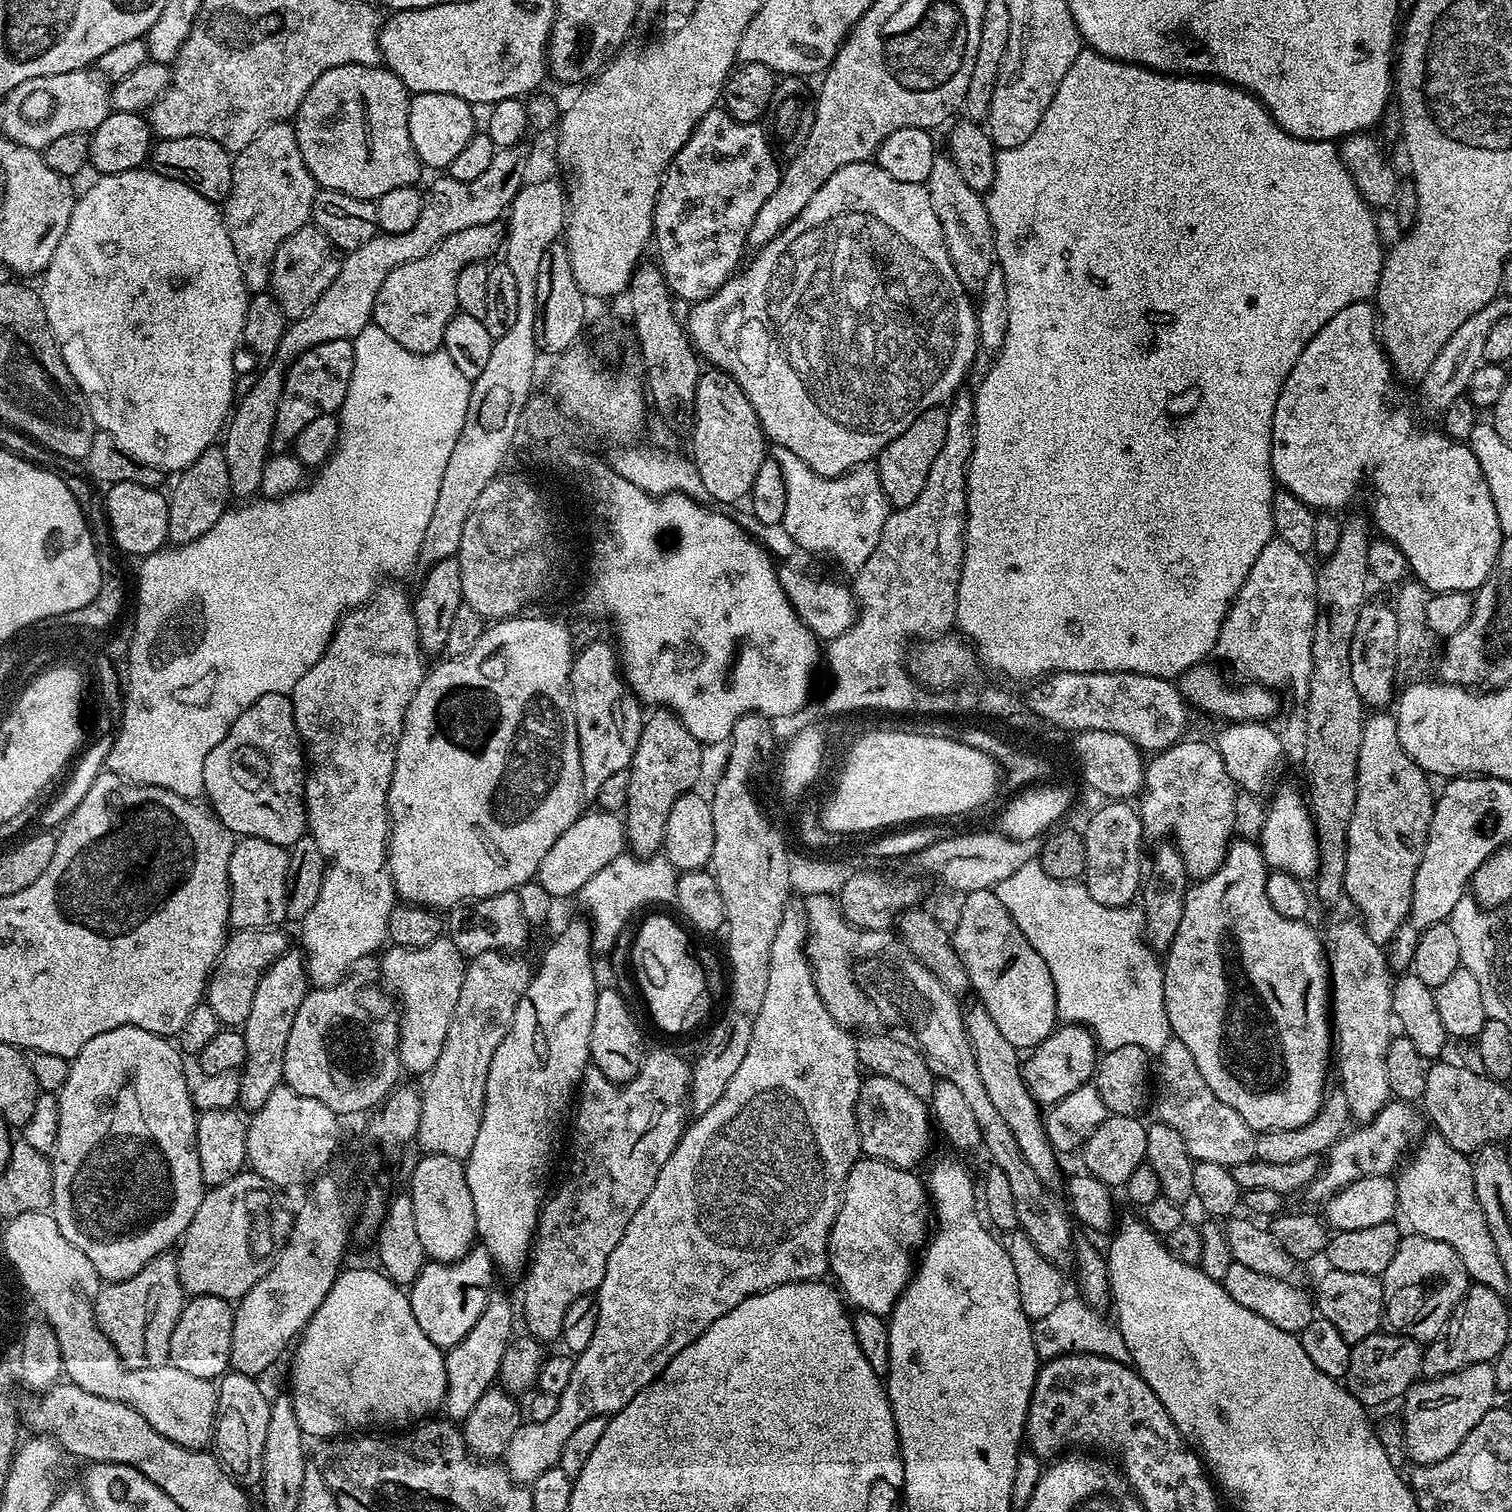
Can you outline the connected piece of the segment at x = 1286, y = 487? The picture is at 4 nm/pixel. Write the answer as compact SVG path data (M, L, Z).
M1363 300L1338 310L1338 314L1334 314L1334 318L1330 318L1330 322L1326 322L1326 326L1322 326L1322 330L1318 330L1318 334L1314 334L1314 338L1310 338L1310 342L1302 350L1298 362L1294 362L1294 370L1290 370L1290 374L1278 394L1278 402L1274 406L1274 418L1272 419L1272 474L1275 483L1283 491L1294 494L1294 498L1298 498L1313 510L1339 510L1338 508L1344 508L1351 502L1352 495L1356 492L1356 484L1362 483L1368 476L1369 482L1372 483L1373 517L1371 516L1371 519L1374 521L1375 531L1377 528L1380 531L1377 533L1383 539L1388 540L1398 550L1402 550L1411 575L1432 594L1437 592L1475 593L1476 589L1482 586L1482 582L1486 582L1486 578L1498 558L1502 539L1498 510L1494 510L1494 498L1490 498L1490 486L1486 486L1482 466L1478 466L1478 458L1474 458L1467 443L1450 439L1447 432L1443 430L1431 432L1430 429L1423 428L1422 425L1416 424L1410 409L1399 408L1395 404L1395 383L1397 384L1397 381L1394 379L1392 364L1388 361L1388 355L1381 348L1378 339L1378 317L1375 307L1369 301Z

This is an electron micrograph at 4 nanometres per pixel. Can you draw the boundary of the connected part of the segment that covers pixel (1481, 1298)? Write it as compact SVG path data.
M1473 1283L1464 1293L1458 1315L1448 1321L1446 1329L1448 1340L1437 1338L1431 1341L1430 1346L1423 1349L1420 1362L1421 1373L1428 1378L1449 1376L1451 1372L1459 1372L1465 1364L1491 1362L1498 1354L1498 1350L1502 1350L1502 1346L1510 1343L1508 1308L1504 1305L1504 1299L1501 1293L1490 1290L1490 1286Z

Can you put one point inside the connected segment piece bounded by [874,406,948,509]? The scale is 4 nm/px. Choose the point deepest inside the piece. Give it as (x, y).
(902, 465)

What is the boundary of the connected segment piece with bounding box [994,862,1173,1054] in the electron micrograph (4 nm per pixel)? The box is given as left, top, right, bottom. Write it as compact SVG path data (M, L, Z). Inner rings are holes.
M1038 862L1014 870L1014 874L1010 874L1010 878L1006 878L996 885L994 891L996 897L1002 902L1002 906L1006 906L1006 910L1010 910L1010 918L1014 918L1018 930L1022 930L1022 934L1030 942L1030 946L1034 946L1034 950L1038 950L1038 954L1042 954L1042 962L1046 962L1046 966L1050 970L1050 978L1054 978L1056 1015L1061 1021L1069 1024L1083 1024L1096 1037L1097 1045L1104 1050L1120 1046L1140 1046L1149 1054L1159 1054L1166 1046L1166 1042L1173 1039L1172 1027L1166 1018L1164 969L1157 953L1149 948L1147 940L1144 939L1144 914L1139 907L1111 908L1110 906L1102 906L1102 902L1094 902L1094 898L1090 898L1083 883L1075 880L1050 878L1050 874L1046 874L1046 870L1042 870L1042 866Z

